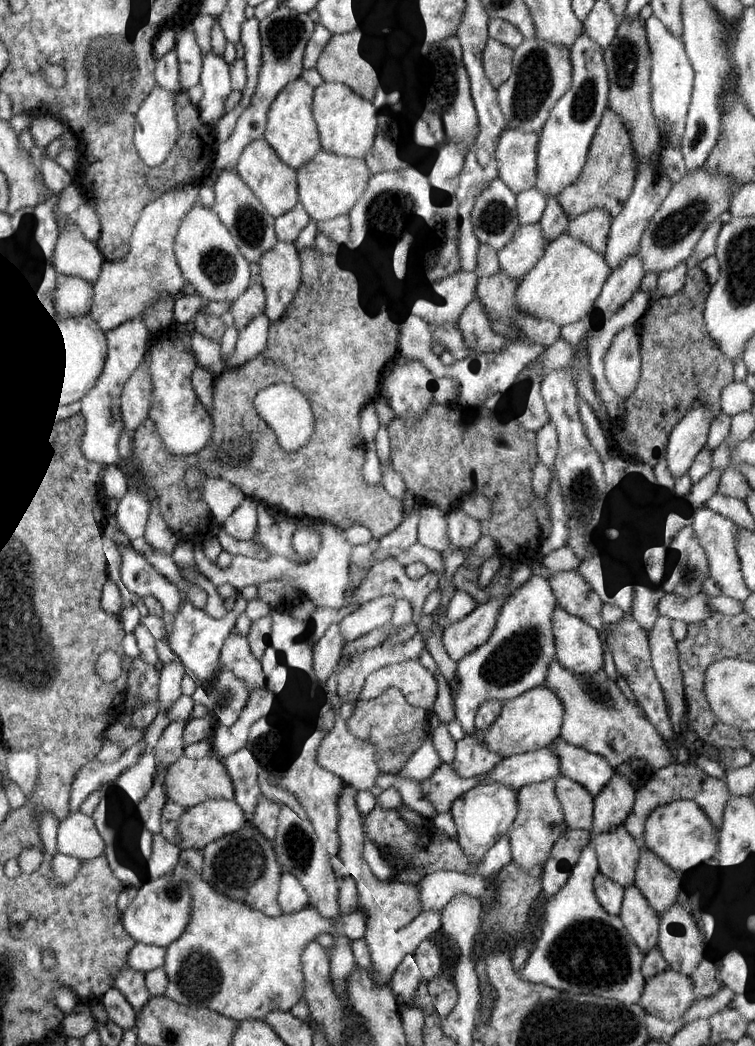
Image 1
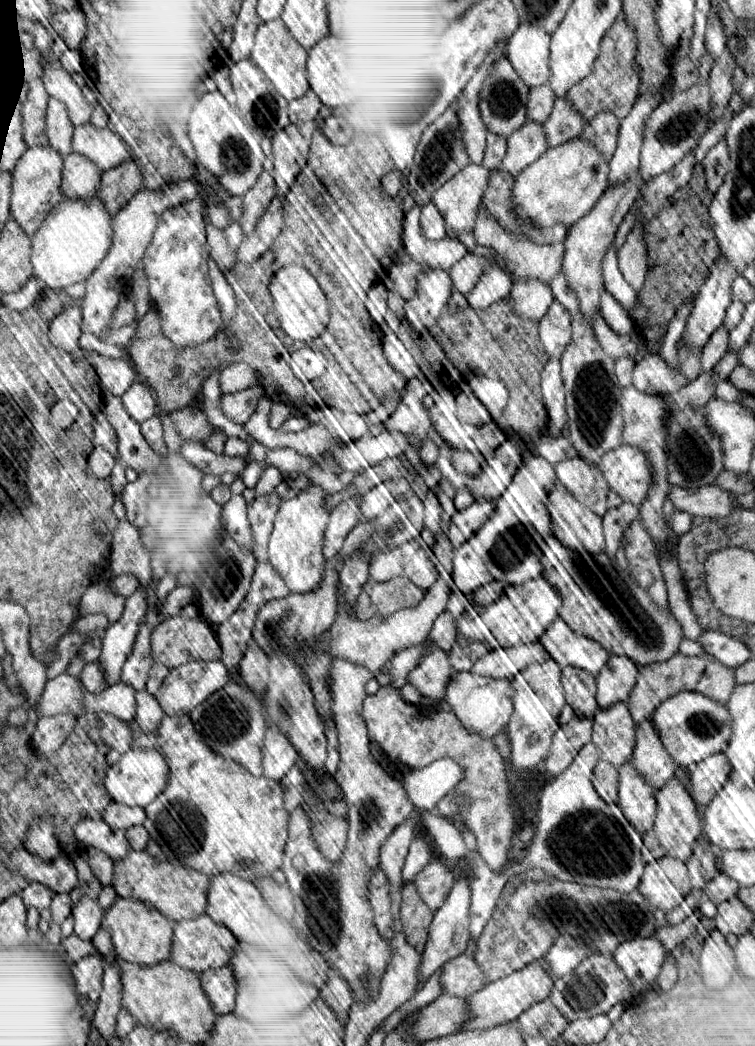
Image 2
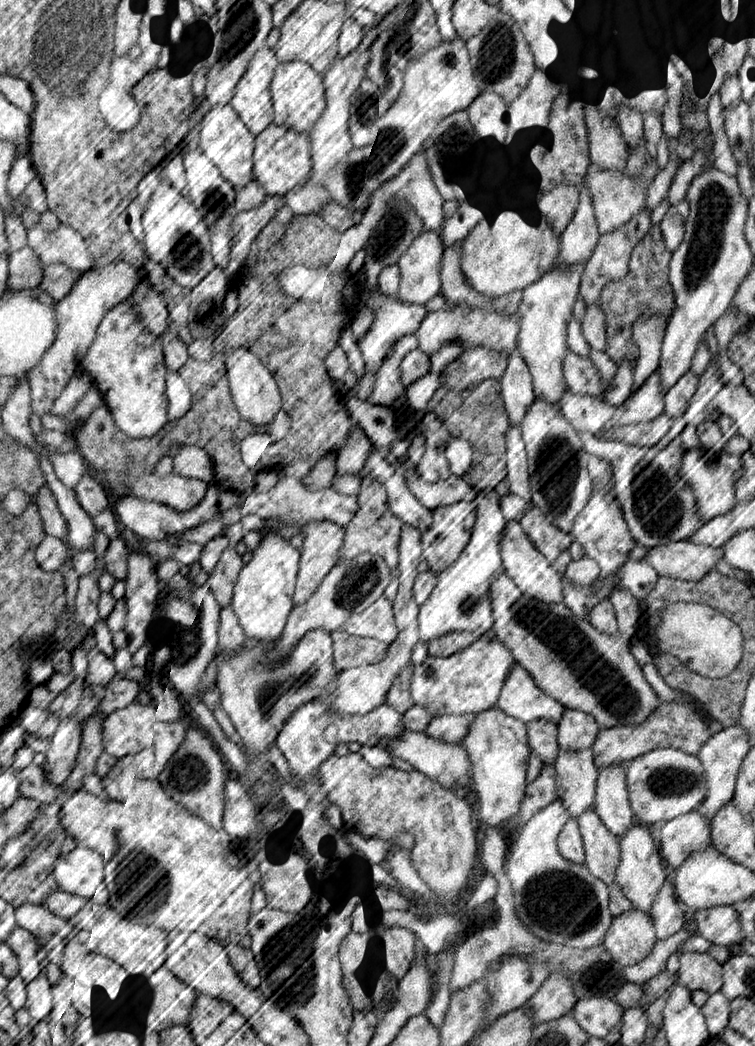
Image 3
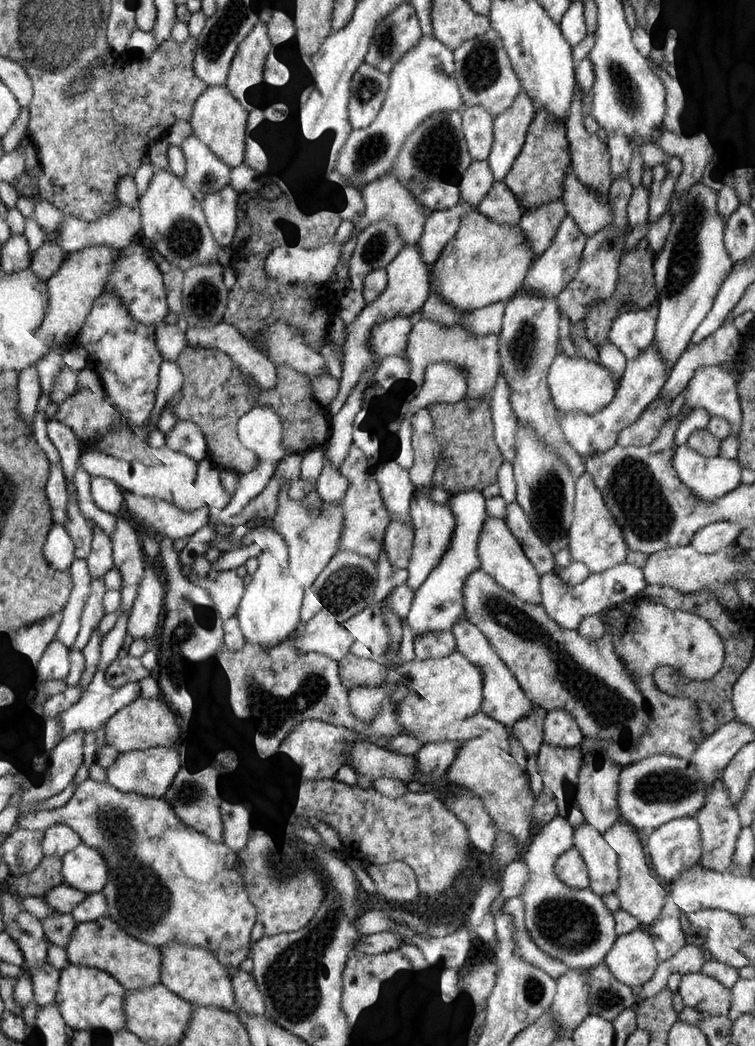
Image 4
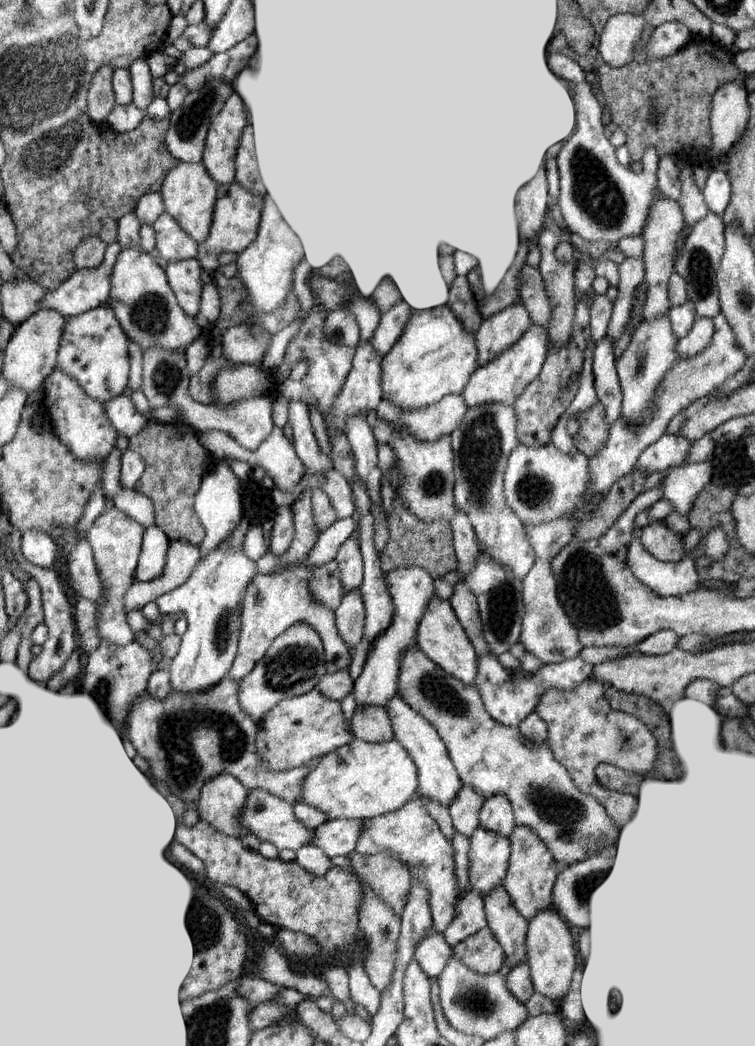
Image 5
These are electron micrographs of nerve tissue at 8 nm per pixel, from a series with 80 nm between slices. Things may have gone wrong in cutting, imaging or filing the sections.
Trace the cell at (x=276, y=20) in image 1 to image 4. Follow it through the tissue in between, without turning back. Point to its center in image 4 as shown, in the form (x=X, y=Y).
(x=237, y=15)

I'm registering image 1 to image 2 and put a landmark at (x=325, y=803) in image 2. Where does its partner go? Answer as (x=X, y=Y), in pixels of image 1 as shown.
(x=338, y=940)

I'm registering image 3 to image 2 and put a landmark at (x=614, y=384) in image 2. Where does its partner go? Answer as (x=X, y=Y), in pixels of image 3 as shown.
(x=577, y=441)

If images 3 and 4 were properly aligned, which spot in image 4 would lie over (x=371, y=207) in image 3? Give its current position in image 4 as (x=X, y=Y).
(x=358, y=214)

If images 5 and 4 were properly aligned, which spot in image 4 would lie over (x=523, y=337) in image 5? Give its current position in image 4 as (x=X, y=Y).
(x=559, y=244)

